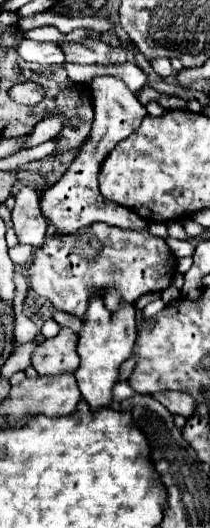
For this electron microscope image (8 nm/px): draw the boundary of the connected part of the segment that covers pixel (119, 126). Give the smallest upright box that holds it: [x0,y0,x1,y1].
[40,75,148,235]

